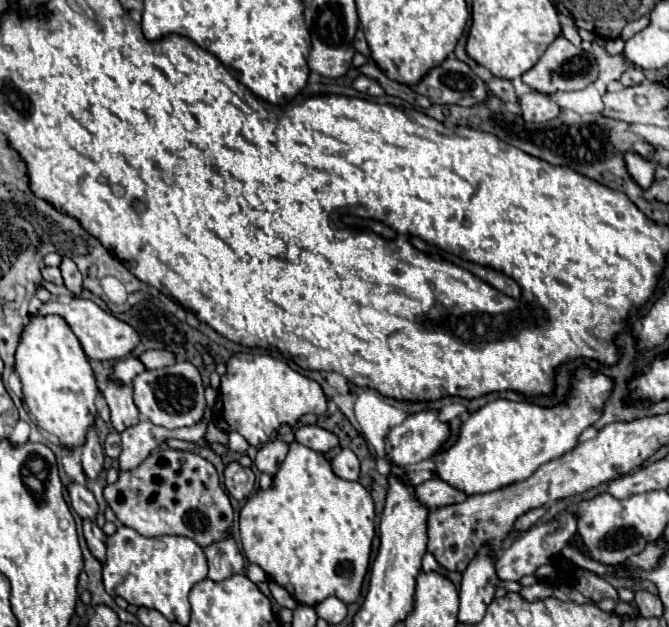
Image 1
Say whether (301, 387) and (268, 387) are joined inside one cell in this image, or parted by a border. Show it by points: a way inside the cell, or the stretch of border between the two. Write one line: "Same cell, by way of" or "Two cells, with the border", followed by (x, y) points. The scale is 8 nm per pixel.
Same cell, by way of (292, 385)

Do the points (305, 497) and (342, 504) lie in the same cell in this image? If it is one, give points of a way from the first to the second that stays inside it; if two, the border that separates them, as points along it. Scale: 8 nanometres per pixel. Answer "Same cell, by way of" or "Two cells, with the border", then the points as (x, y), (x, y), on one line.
Same cell, by way of (324, 504)

